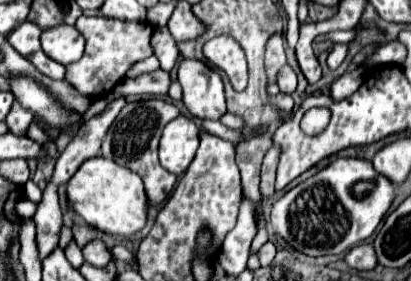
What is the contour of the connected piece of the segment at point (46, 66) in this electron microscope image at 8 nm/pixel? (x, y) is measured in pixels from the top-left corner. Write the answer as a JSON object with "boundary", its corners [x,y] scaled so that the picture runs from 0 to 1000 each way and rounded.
{"boundary":[[[88,181],[88,189],[68,196],[63,210],[73,210],[73,224],[83,224],[83,238],[92,238],[92,253],[102,253],[107,267],[117,267],[117,274],[127,274],[127,281],[156,281],[156,260],[161,260],[156,231],[127,217],[127,210],[112,203],[102,181]]]}

